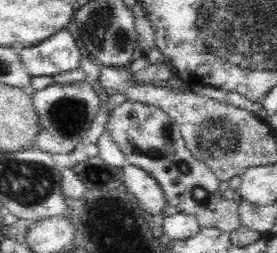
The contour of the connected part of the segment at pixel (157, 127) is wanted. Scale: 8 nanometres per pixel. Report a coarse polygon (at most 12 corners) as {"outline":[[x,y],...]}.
{"outline":[[125,100],[105,128],[167,204],[202,228],[240,227],[238,198],[163,109]]}

